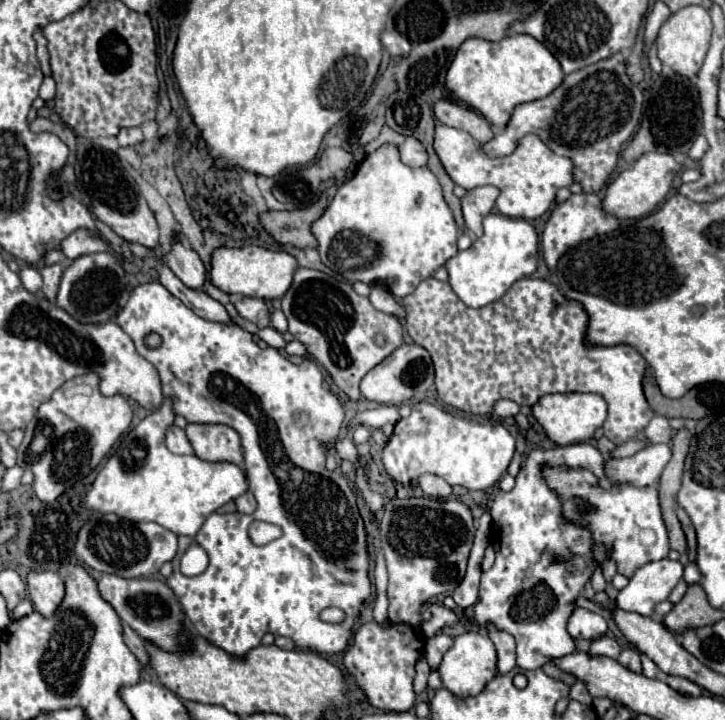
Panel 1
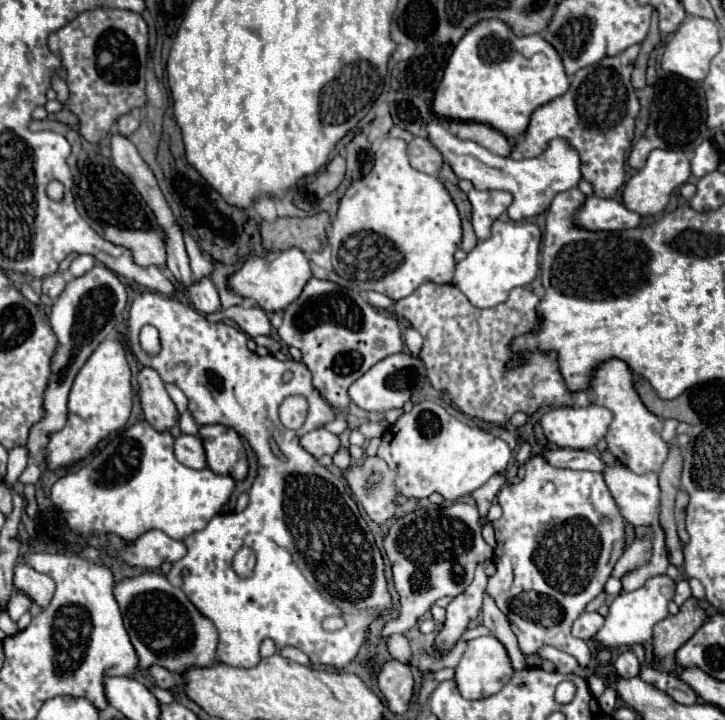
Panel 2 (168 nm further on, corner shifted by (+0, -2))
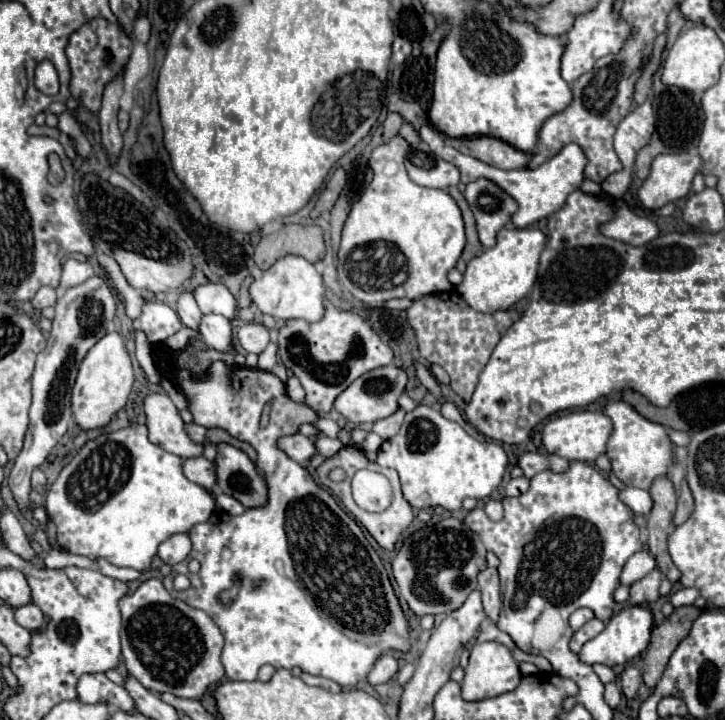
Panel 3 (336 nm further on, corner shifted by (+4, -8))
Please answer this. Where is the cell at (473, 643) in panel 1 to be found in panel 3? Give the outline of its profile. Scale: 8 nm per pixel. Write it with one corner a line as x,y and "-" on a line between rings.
475,643
471,647
469,665
465,669
465,679
461,683
461,695
465,701
481,701
489,697
503,695
513,691
521,681
521,671
517,661
513,659
511,651
501,643

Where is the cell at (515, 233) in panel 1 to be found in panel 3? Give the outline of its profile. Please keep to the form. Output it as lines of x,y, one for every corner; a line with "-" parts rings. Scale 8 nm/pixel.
537,228
501,229
497,233
497,245
483,251
481,255
473,257
467,263
467,271
463,275
463,283
457,285
459,295
481,313
505,311
511,309
517,301
527,297
539,267
539,255
545,247
545,235

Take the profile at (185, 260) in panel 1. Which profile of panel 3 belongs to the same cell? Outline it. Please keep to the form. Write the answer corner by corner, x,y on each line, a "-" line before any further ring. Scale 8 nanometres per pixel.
205,315
201,321
201,327
199,327
199,333
201,333
205,345
215,351
231,353
235,349
231,323
221,315

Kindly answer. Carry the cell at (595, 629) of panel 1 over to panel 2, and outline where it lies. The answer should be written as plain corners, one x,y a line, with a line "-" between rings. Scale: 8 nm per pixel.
583,613
573,623
573,635
583,641
589,641
601,627
603,627
603,617
599,613

